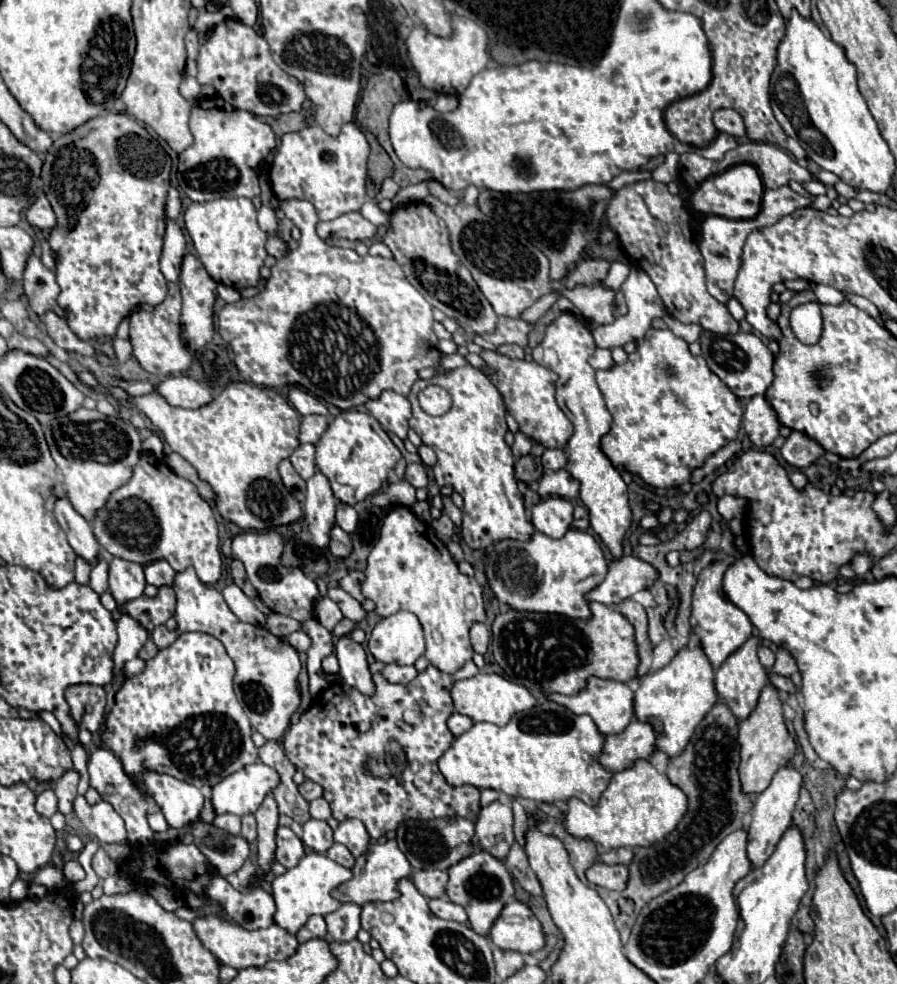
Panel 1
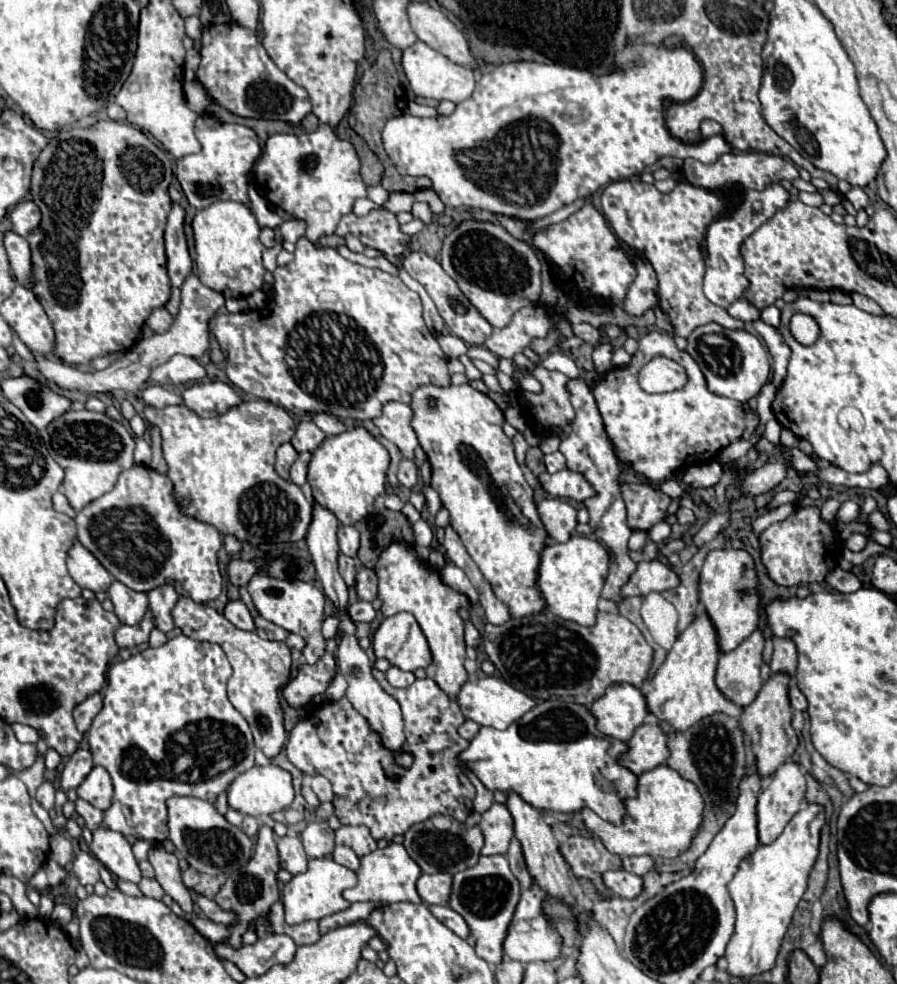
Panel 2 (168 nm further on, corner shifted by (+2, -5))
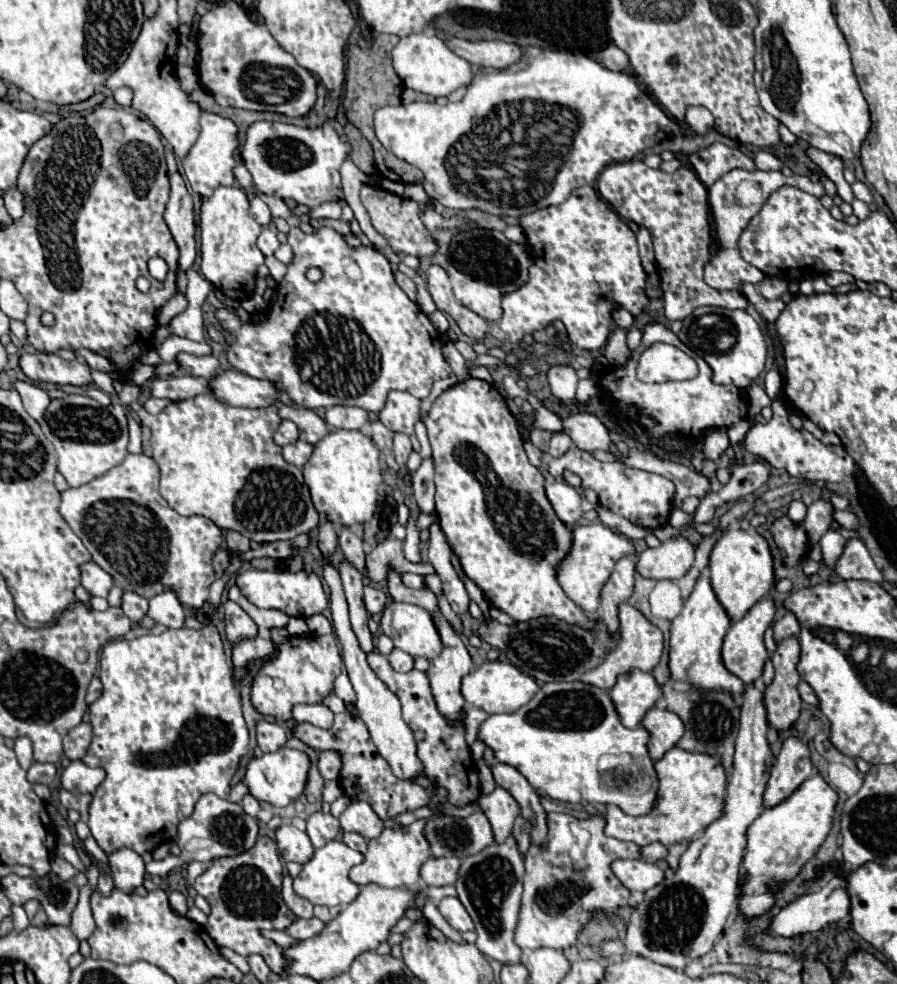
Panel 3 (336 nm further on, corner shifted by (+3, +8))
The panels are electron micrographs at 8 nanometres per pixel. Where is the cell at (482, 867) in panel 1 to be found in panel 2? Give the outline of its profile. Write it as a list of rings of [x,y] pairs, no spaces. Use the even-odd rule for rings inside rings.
[[[504,855],[480,857],[478,865],[456,873],[452,881],[450,907],[464,917],[470,927],[470,933],[476,937],[476,953],[484,961],[496,965],[502,961],[502,941],[506,937],[506,929],[514,915],[514,909],[520,899],[520,887],[516,877],[510,873],[508,861]]]

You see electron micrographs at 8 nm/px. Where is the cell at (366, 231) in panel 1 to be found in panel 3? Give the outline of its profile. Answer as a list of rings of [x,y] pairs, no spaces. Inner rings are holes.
[[[365,184],[361,188],[361,202],[363,202],[367,214],[371,216],[371,224],[375,226],[375,230],[387,238],[389,246],[395,252],[417,256],[417,258],[429,258],[439,250],[437,240],[431,236],[431,232],[421,222],[421,212],[427,206],[433,208],[433,204],[429,204],[429,202],[413,202],[409,198],[391,194],[387,190],[383,190],[381,186],[373,186],[373,184]]]

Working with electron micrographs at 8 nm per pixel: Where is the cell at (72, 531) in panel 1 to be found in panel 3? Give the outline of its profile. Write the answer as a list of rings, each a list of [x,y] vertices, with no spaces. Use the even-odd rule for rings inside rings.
[[[87,562],[81,566],[81,586],[89,592],[89,596],[107,598],[113,586],[113,578],[95,562]]]

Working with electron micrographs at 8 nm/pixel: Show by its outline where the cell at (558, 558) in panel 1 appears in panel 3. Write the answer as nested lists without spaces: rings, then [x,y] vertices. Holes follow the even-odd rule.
[[[593,522],[593,524],[583,524],[577,526],[573,530],[573,546],[571,552],[565,560],[561,560],[559,566],[559,574],[557,580],[561,584],[561,588],[565,590],[565,594],[579,604],[585,612],[593,614],[599,608],[599,600],[601,600],[601,588],[605,584],[605,580],[609,580],[615,562],[625,558],[625,556],[633,556],[635,554],[635,546],[629,538],[625,538],[623,534],[613,532],[609,526],[601,524],[601,522]]]

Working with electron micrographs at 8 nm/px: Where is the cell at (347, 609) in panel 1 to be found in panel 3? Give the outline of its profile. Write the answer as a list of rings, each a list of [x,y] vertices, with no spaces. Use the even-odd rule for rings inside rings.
[[[365,586],[365,608],[371,612],[371,614],[379,614],[387,602],[387,594],[381,590],[381,588],[373,588],[373,586]]]

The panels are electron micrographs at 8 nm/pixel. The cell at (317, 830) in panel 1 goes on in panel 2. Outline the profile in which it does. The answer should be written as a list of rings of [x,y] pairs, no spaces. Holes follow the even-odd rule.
[[[324,821],[308,823],[300,837],[308,857],[326,857],[334,851],[334,831]]]

